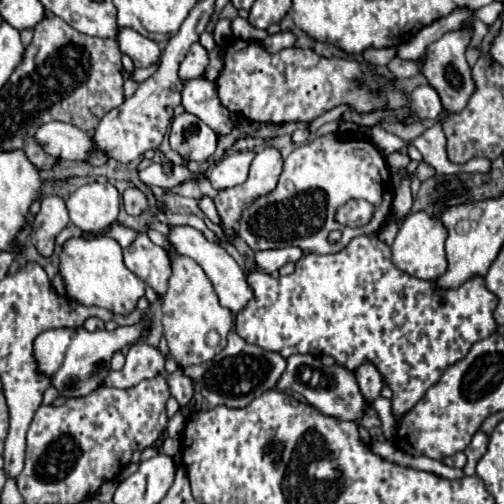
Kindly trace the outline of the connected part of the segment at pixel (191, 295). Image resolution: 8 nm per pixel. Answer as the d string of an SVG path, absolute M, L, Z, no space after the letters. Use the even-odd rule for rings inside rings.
M172 246L168 254L172 256L172 276L168 280L168 290L162 296L162 328L170 348L170 356L176 360L178 366L186 368L190 364L202 364L206 360L212 360L226 346L226 336L234 328L234 316L228 308L220 306L208 276L192 258L178 254ZM210 330L216 330L220 334L218 346L206 344L206 334Z

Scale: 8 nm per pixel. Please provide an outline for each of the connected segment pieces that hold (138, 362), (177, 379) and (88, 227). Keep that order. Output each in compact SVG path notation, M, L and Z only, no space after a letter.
M136 342L130 346L126 354L126 364L122 370L110 370L104 385L114 388L132 388L142 380L154 378L154 376L168 376L164 368L164 356L158 352L158 348L146 344L146 342Z
M178 368L174 374L168 376L168 386L170 386L170 394L176 398L176 402L180 404L180 408L188 406L190 400L192 400L192 380L188 380L182 370Z
M84 184L68 200L70 222L84 232L102 232L118 218L120 194L112 184Z

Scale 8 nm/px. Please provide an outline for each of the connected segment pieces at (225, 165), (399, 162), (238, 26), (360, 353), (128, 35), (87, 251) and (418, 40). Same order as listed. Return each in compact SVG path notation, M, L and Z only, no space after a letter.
M234 152L224 156L208 174L212 188L226 190L242 184L248 178L248 164L252 162L252 152Z
M394 152L390 156L386 156L386 164L390 168L390 172L398 172L398 170L404 170L408 166L410 158L408 154L402 154L402 152Z
M237 16L231 23L232 33L236 38L246 41L260 41L268 36L266 30L254 28L247 19Z
M378 234L358 236L336 254L304 254L290 276L272 278L264 272L248 274L248 284L254 290L254 300L236 316L236 332L242 340L270 352L280 352L284 358L292 354L332 356L352 372L368 360L392 388L392 412L398 416L406 414L440 380L444 368L462 360L474 342L488 338L496 330L492 314L498 298L486 288L482 276L454 290L436 290L432 282L400 272L390 260L390 248Z
M130 28L120 30L118 44L120 44L120 50L132 58L136 68L148 68L156 64L162 54L160 46L154 40L148 40L138 32L132 32Z
M106 236L94 240L82 238L68 240L60 256L60 274L66 282L68 298L84 306L106 308L112 314L120 316L132 314L136 310L138 300L144 296L144 282L124 266L120 244Z
M456 10L436 22L432 22L430 26L422 28L410 42L402 44L396 48L396 56L400 60L420 60L426 52L426 48L436 42L444 32L450 32L452 28L460 28L460 24L464 24L464 20L472 20L472 12L470 10Z

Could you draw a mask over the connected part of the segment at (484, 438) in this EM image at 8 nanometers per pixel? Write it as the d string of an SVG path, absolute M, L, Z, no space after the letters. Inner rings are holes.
M476 432L476 436L472 438L472 442L468 444L468 448L464 450L464 454L466 454L466 458L468 458L468 462L466 462L466 466L462 468L464 470L464 474L466 476L472 476L474 472L476 472L476 464L478 464L478 460L484 456L484 452L486 452L486 446L488 446L488 434L486 432Z

